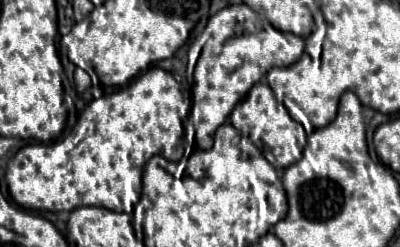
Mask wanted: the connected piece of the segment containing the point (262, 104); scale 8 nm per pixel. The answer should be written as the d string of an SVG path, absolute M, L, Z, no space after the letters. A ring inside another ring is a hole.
M257 82L245 100L241 100L235 110L231 112L231 124L243 134L243 128L247 128L249 140L263 152L263 156L269 160L275 168L287 168L293 162L301 158L303 146L307 142L307 134L301 124L296 122L283 104L277 104L271 88L265 82Z

